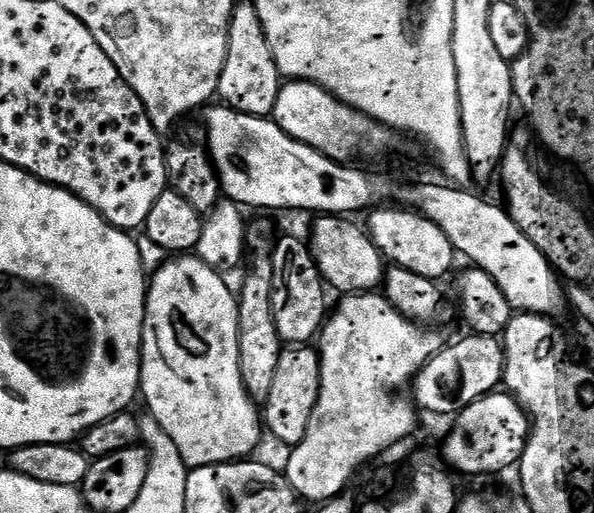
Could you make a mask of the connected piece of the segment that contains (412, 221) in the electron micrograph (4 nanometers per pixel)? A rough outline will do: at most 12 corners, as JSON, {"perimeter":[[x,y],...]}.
{"perimeter":[[385,205],[368,235],[390,264],[434,281],[452,269],[447,233]]}

